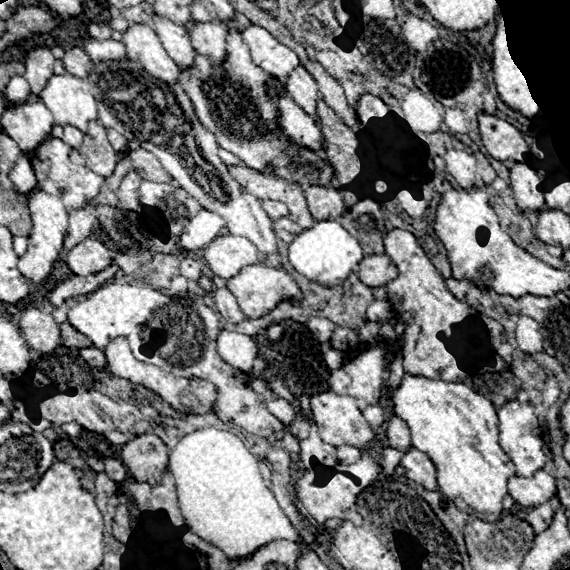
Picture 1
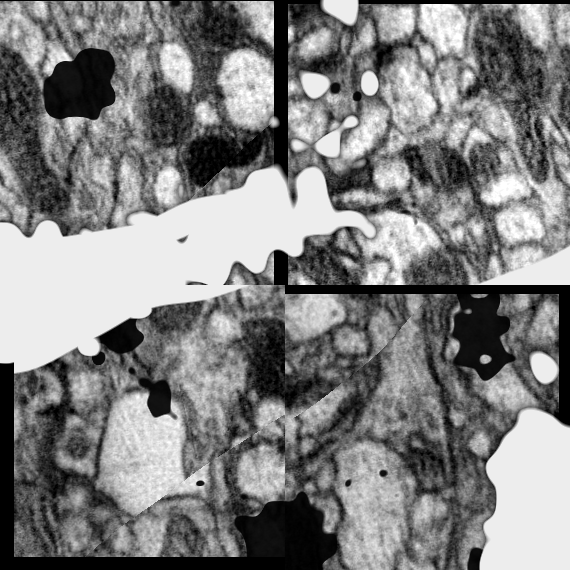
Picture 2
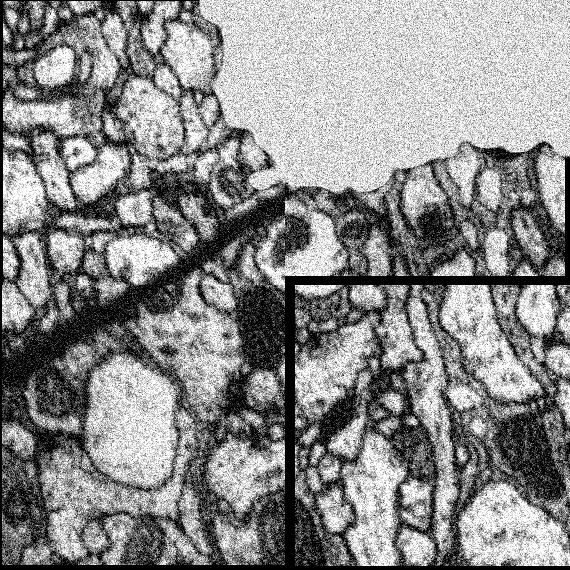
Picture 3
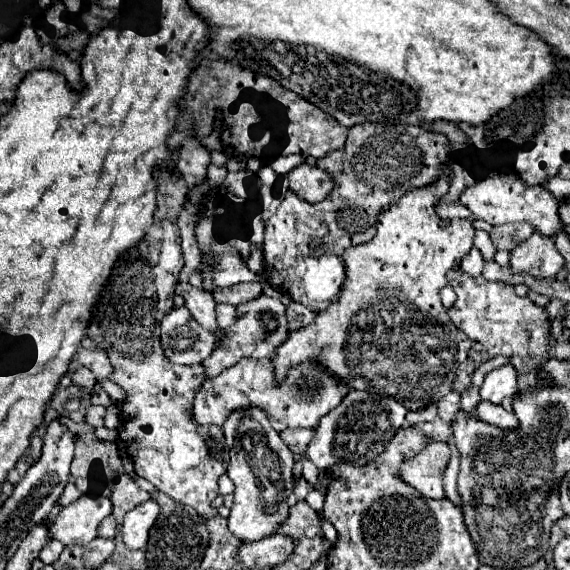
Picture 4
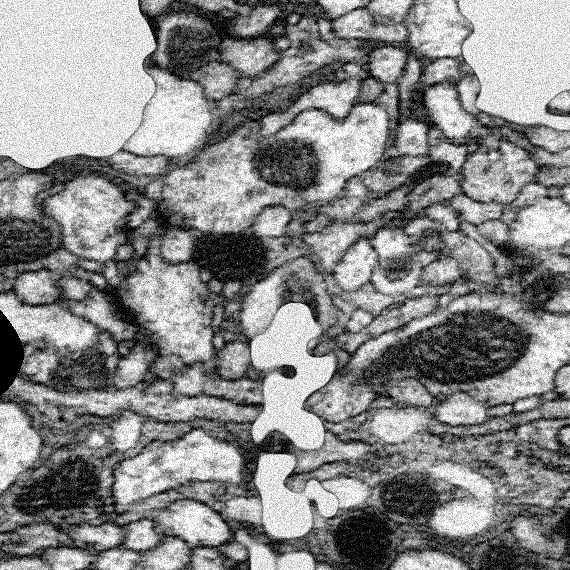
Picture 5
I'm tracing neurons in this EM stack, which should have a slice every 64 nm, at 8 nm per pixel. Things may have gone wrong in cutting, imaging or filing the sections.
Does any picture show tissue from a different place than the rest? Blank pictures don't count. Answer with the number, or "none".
4

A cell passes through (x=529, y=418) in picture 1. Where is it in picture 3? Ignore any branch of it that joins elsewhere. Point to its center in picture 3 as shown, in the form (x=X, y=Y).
(x=416, y=495)

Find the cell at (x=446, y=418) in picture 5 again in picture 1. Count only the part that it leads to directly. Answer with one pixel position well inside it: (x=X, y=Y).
(x=267, y=52)

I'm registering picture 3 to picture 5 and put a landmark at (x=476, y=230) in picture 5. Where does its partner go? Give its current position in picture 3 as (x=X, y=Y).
(x=212, y=131)

